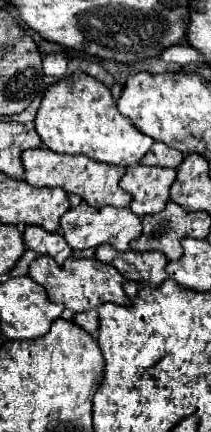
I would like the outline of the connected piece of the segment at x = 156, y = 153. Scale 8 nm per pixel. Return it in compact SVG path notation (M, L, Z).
M156 142L150 152L146 152L146 156L140 160L140 164L144 166L168 166L168 168L178 168L178 164L182 162L184 154L180 150L174 150L162 142Z

